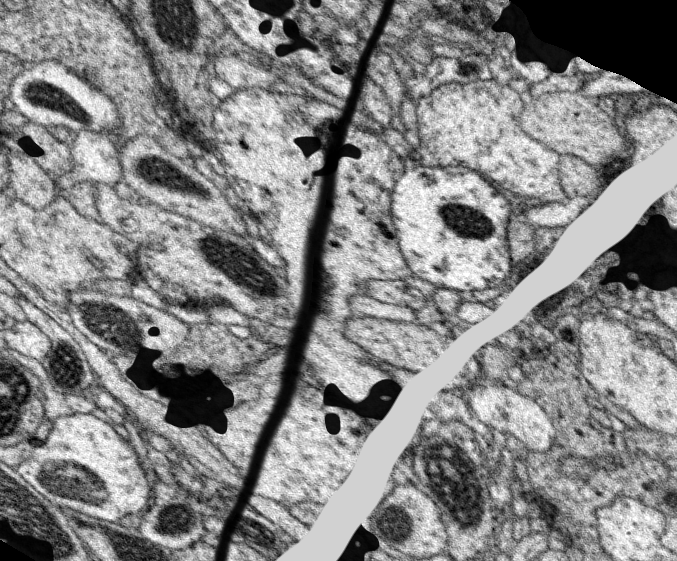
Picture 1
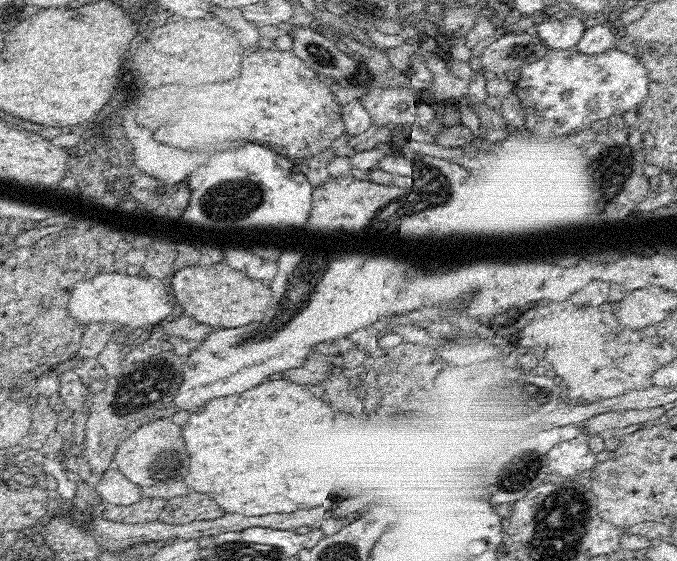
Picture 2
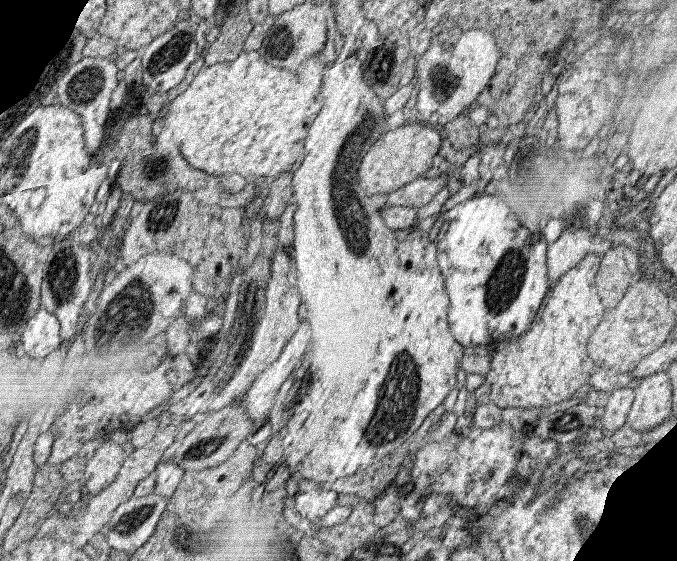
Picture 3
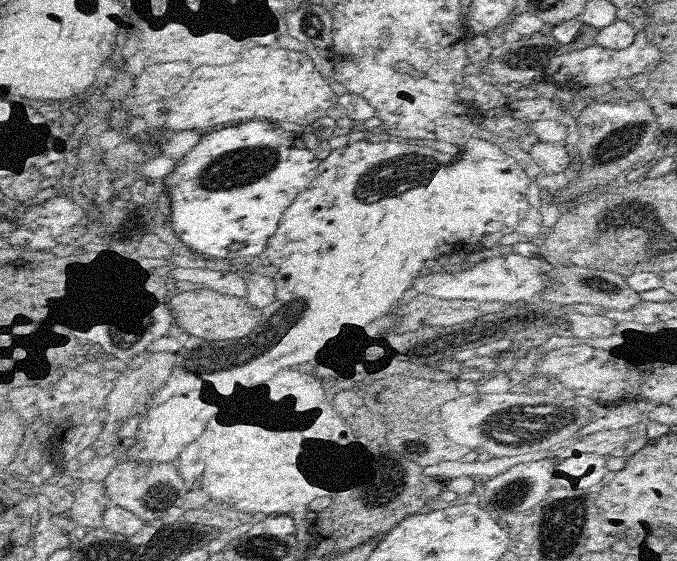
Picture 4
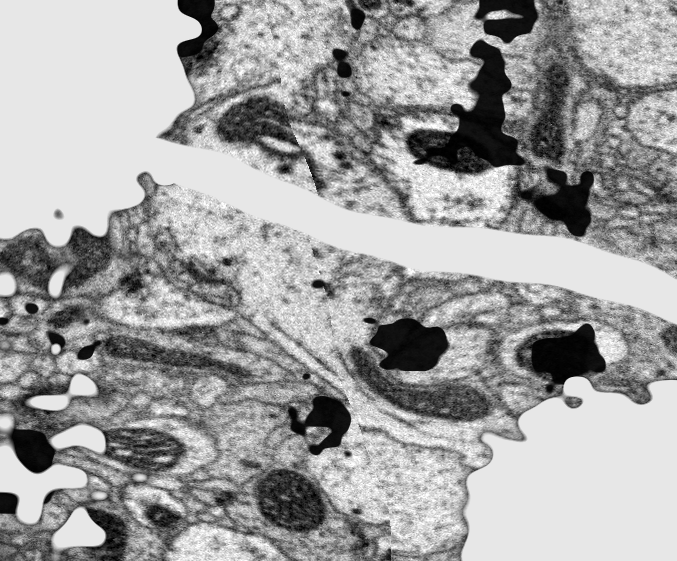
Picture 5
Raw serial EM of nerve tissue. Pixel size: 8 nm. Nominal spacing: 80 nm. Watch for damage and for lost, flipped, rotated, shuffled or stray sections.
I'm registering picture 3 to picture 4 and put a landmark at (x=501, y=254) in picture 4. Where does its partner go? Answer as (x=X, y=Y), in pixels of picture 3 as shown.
(x=273, y=413)

